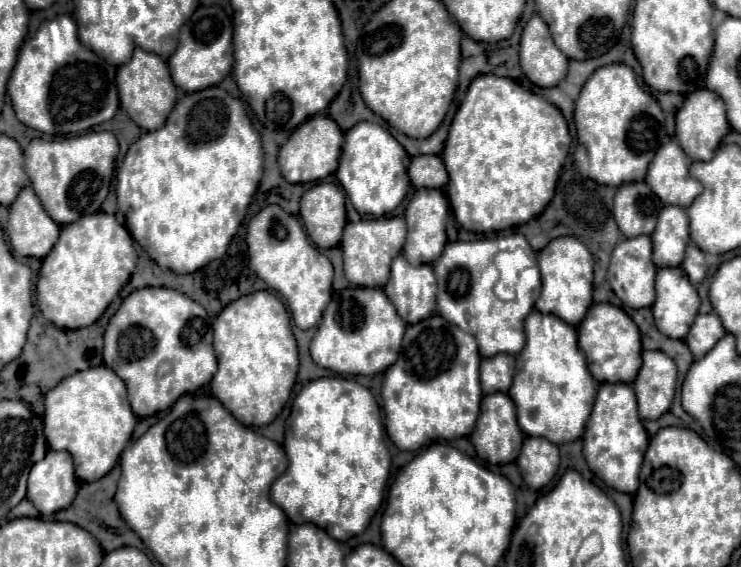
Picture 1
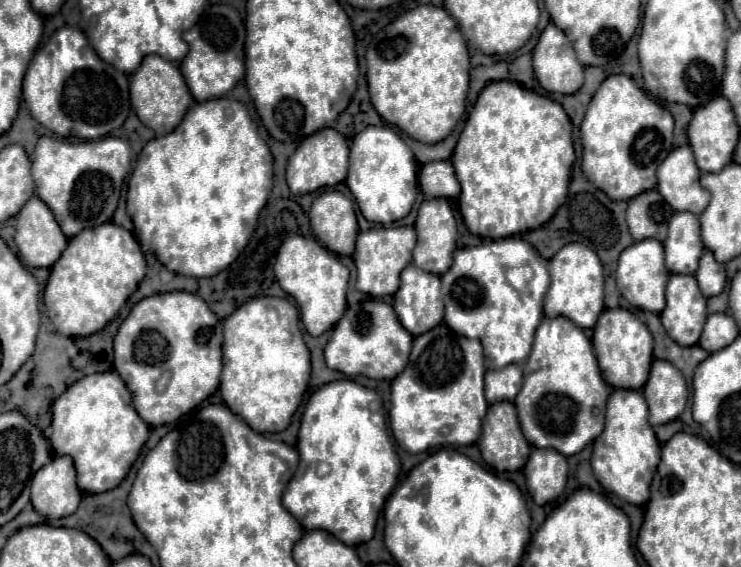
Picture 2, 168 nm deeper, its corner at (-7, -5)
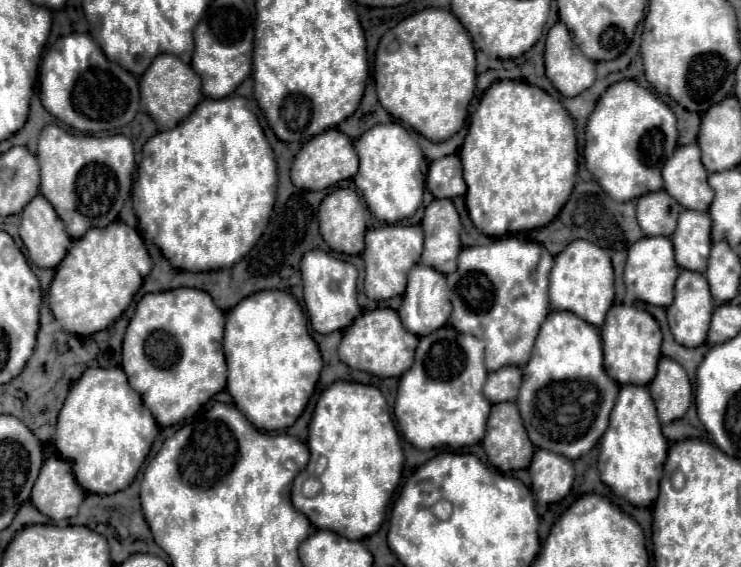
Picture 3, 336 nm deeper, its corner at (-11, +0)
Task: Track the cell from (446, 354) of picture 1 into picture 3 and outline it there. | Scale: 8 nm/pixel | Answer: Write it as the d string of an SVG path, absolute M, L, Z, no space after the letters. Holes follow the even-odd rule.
M449 324L419 338L415 362L401 376L395 400L395 418L403 438L419 450L437 446L471 446L483 440L491 402L483 396L487 370L483 364L483 342L459 334Z

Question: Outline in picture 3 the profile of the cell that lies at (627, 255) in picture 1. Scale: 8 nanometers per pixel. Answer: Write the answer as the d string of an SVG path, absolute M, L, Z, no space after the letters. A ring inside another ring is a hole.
M667 236L641 238L639 242L635 242L629 250L629 256L625 262L625 274L623 274L627 292L637 300L667 308L673 298L675 278L679 276L679 266L675 266L675 260L671 258L671 254L673 254L673 246Z

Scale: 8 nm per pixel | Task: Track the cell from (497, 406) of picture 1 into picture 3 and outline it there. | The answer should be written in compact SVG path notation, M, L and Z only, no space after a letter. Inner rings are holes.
M499 402L491 406L483 450L489 462L501 472L527 468L535 446L531 444L515 402Z

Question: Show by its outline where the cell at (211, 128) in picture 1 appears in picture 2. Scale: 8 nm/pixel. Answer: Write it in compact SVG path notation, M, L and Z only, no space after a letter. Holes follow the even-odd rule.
M227 97L209 99L191 107L173 133L155 137L143 147L129 179L127 213L133 219L135 237L155 251L169 271L187 277L213 277L229 267L249 243L271 187L273 157L245 105Z

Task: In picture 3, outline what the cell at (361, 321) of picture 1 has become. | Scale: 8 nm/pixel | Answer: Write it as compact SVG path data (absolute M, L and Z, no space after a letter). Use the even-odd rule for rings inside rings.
M375 308L363 310L351 326L343 330L343 340L339 344L339 358L349 368L369 372L379 378L399 378L409 370L419 338L407 332L393 308Z

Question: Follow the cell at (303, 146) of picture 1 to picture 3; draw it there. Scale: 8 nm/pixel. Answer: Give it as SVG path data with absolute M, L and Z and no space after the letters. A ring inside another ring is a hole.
M329 128L323 134L317 134L315 138L307 140L303 148L297 152L293 166L291 166L291 182L301 190L325 190L339 180L353 178L357 174L357 154L353 150L351 138L347 138L337 128Z

